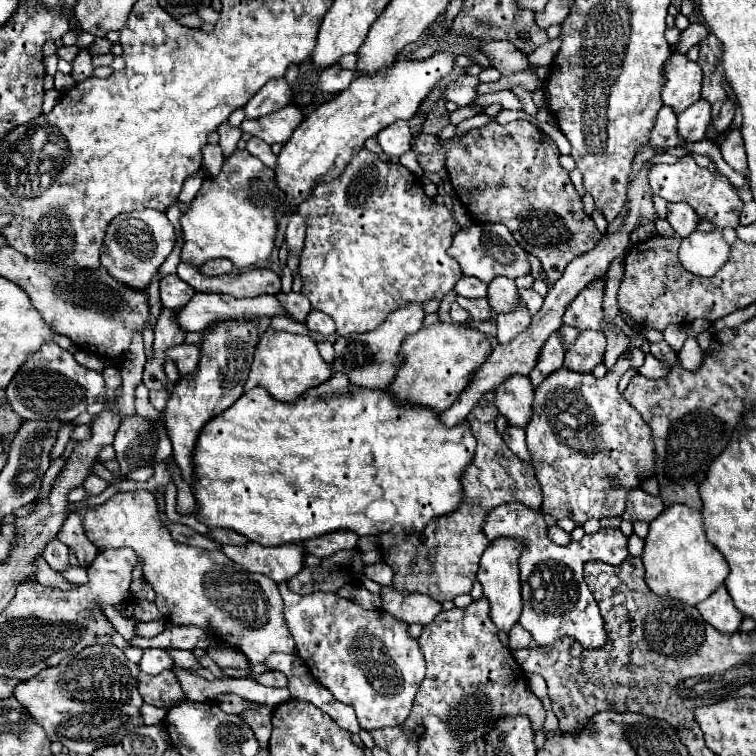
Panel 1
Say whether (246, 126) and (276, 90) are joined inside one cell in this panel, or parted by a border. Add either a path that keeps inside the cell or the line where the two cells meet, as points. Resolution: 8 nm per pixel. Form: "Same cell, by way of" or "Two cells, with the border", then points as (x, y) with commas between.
Two cells, with the border (246, 118), (260, 119), (265, 115), (270, 115), (290, 105), (294, 101)

